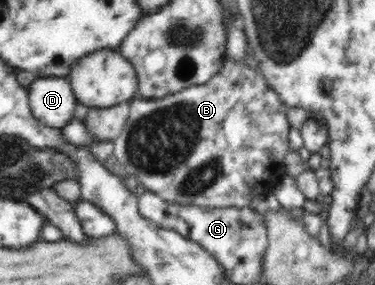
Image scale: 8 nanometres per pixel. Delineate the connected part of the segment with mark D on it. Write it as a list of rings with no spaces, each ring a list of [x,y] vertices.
[[[38,76],[27,90],[32,114],[45,126],[61,129],[73,119],[77,98],[67,77]]]

